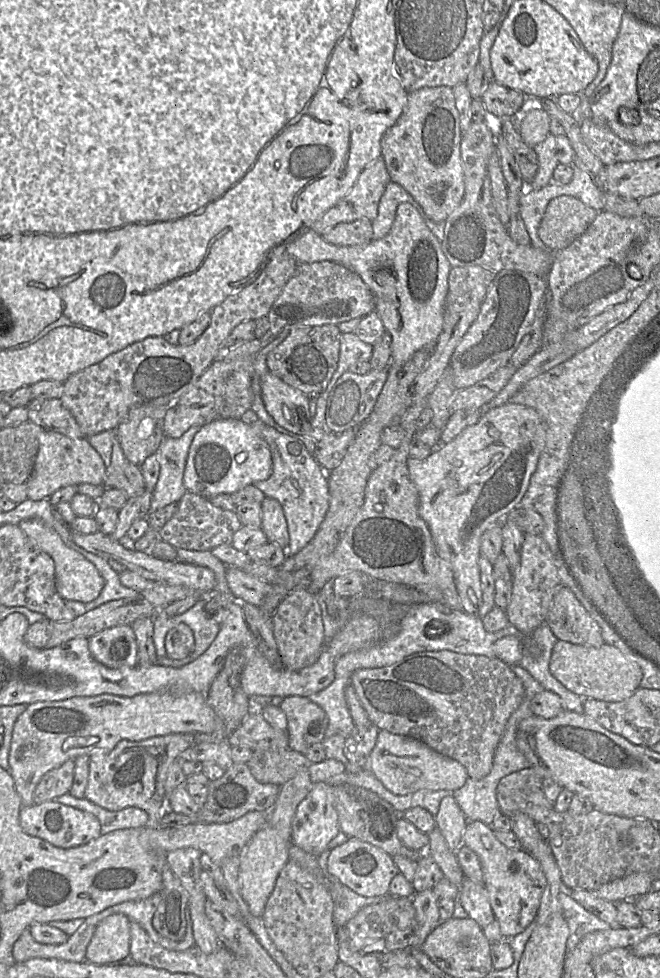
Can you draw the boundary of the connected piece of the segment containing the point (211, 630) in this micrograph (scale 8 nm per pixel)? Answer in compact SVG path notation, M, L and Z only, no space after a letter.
M199 598L194 604L194 606L192 606L185 613L177 616L172 616L175 617L173 621L177 623L176 625L174 625L174 627L179 624L186 624L193 631L194 639L195 639L195 645L193 651L183 659L171 659L168 656L158 657L156 664L163 665L163 666L171 666L171 667L182 667L192 662L196 658L198 658L209 648L209 646L212 644L212 642L214 641L214 639L219 633L220 625L218 625L213 620L210 619L209 614L206 613L204 606L205 606L205 601L202 598Z

